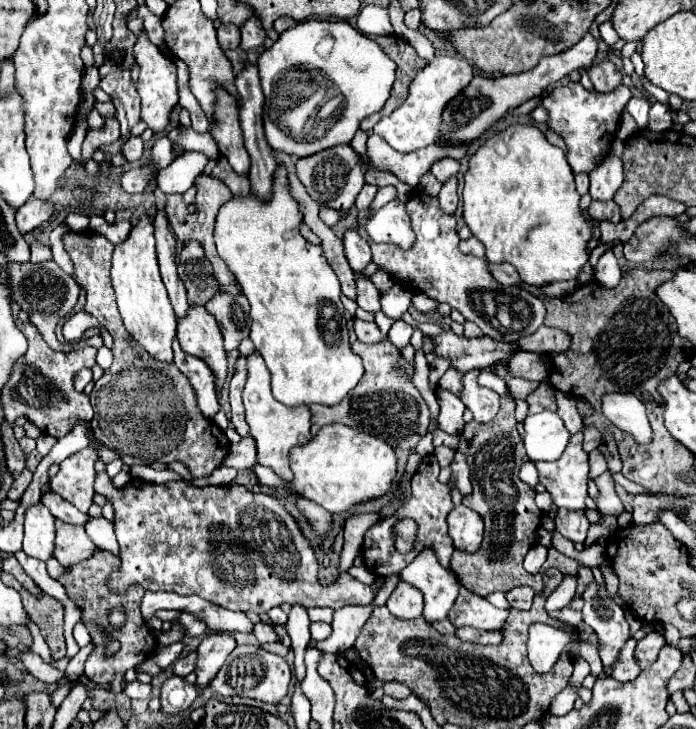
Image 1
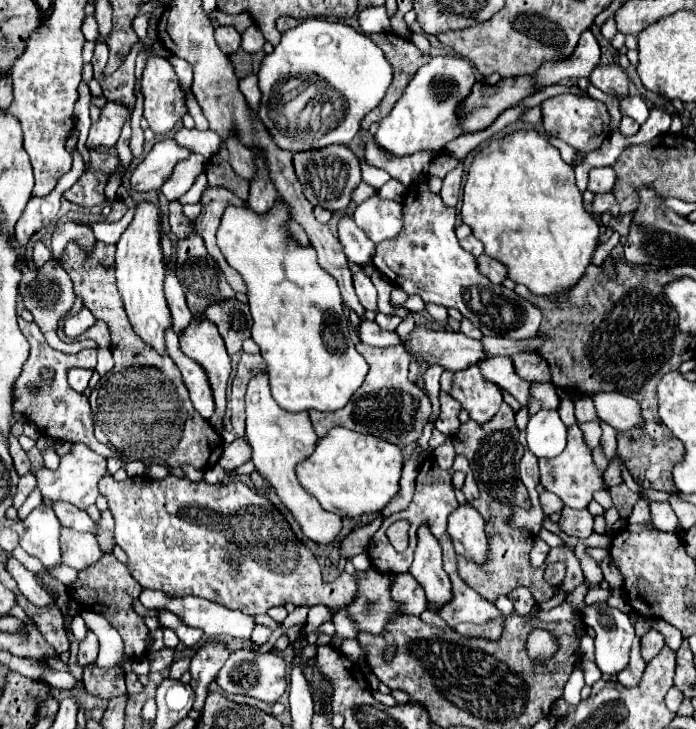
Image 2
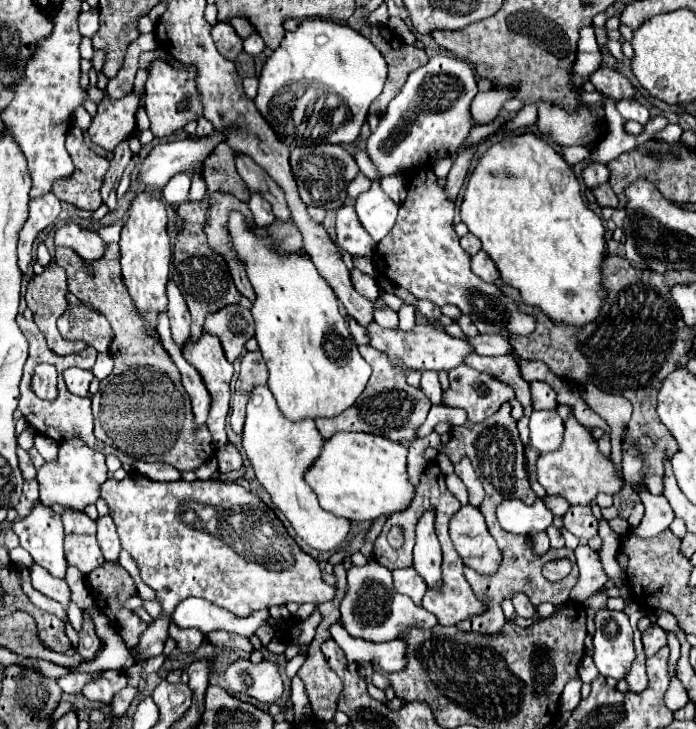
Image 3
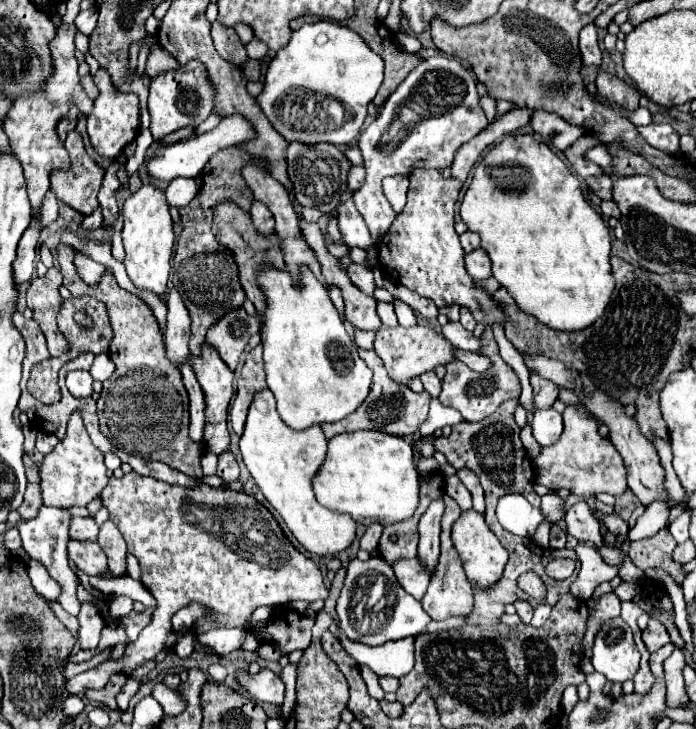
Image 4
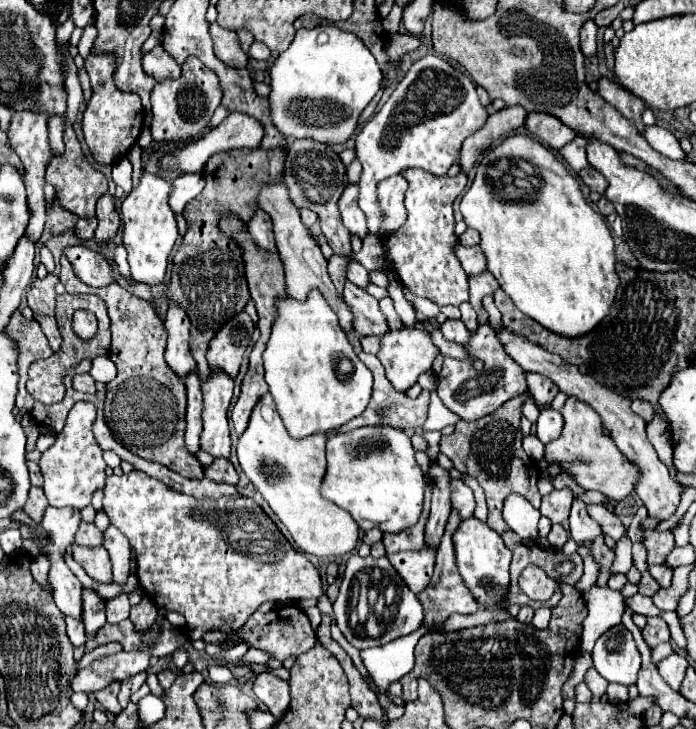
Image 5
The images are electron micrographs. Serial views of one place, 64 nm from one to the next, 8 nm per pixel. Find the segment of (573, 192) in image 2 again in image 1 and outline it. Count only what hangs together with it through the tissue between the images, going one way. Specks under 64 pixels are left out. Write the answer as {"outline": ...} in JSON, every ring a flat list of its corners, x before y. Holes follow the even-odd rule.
{"outline":[[514,124,508,130,504,130,504,140,502,138,492,138,486,144,482,144,478,148,478,152,470,158,468,170,464,174,462,202,464,202,464,220,466,220,466,226,486,246,486,258,490,258,490,262,508,262,508,264,512,264,516,268,516,272,520,274,520,280,524,284,528,284,528,286,542,288,542,286,548,286,548,284,560,282,560,280,576,280,578,274,580,274,580,270,582,270,582,266,588,262,588,242,592,238,594,224,592,224,592,220,584,218,584,214,580,210,580,194,576,192,572,168,566,162,564,152,560,148,552,146,538,128,532,128,532,126,526,126,526,124]]}

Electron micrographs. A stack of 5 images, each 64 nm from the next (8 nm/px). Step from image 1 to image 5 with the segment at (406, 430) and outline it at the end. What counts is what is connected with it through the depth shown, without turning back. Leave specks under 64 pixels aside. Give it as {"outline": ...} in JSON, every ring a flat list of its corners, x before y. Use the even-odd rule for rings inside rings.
{"outline":[[358,352,358,358,364,362,364,366,374,376,374,392,372,392,370,404,362,412,362,416,356,416,354,420,350,420,348,424,344,424,344,428,340,428,336,432,346,432,346,430,360,428,360,426,376,426,376,424,394,424,394,428,402,428,402,430,410,430,410,432,412,430,420,430,422,424,426,422,426,410,428,410,428,402,430,402,430,390,422,390,422,394,416,400,410,400,404,392,396,392,392,388,392,384,388,384,388,378,384,374,384,366,380,364,378,356,366,354,366,352]]}

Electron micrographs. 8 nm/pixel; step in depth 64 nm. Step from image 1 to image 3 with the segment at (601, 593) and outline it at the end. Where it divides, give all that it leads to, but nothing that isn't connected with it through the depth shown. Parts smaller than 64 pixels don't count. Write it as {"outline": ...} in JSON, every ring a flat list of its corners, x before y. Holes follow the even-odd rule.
{"outline":[[602,608,596,614,592,660,604,678,622,680,628,676,636,658,632,644,632,626,624,612]]}

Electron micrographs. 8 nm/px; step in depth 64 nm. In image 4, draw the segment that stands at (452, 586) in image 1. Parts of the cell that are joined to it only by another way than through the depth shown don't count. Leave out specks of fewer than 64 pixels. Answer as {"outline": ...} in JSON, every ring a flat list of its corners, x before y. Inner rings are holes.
{"outline":[[432,500,430,508,420,520,420,544,418,544,418,556,428,564,430,568,436,568,436,560,440,554,440,522,444,514,444,500]]}

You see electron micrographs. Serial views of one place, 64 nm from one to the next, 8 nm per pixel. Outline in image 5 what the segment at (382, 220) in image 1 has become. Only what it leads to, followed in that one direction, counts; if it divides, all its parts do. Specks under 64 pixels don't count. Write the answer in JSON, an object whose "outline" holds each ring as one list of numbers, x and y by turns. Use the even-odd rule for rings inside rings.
{"outline":[[430,54,420,60,416,60,410,70,404,74,404,78,398,82,394,88,392,96,386,100,386,104,374,114,374,118,362,128,362,132,356,138,356,154,358,160,362,162,364,174,360,176,360,208,368,218,368,230,372,234,378,234,378,228,382,224,382,212,376,202,376,184,390,174,400,174,402,168,424,168,434,174,446,176,448,168,458,160,462,142,472,136,488,118,488,112,482,108,478,96,476,96,476,86,474,82,460,70,454,70,448,60,442,56]]}

